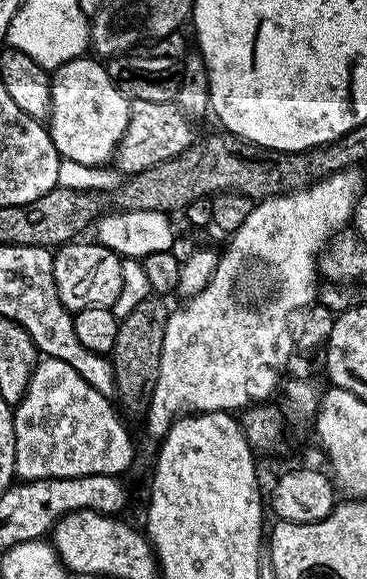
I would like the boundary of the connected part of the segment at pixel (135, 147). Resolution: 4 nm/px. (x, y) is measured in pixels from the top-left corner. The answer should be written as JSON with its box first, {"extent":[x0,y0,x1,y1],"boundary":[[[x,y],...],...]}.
{"extent":[114,101,194,175],"boundary":[[[132,101],[128,110],[128,126],[114,154],[115,168],[125,175],[141,173],[158,163],[182,155],[194,140],[193,122],[172,101]]]}

